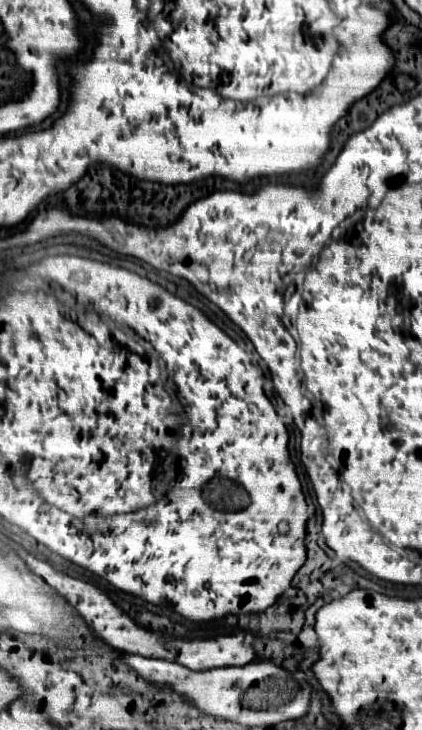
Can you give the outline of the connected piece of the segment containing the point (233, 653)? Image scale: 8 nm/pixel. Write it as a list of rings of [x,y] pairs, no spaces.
[[[222,635],[216,639],[180,639],[176,661],[192,671],[206,671],[214,667],[246,665],[254,659],[254,651],[244,645],[240,637]]]

